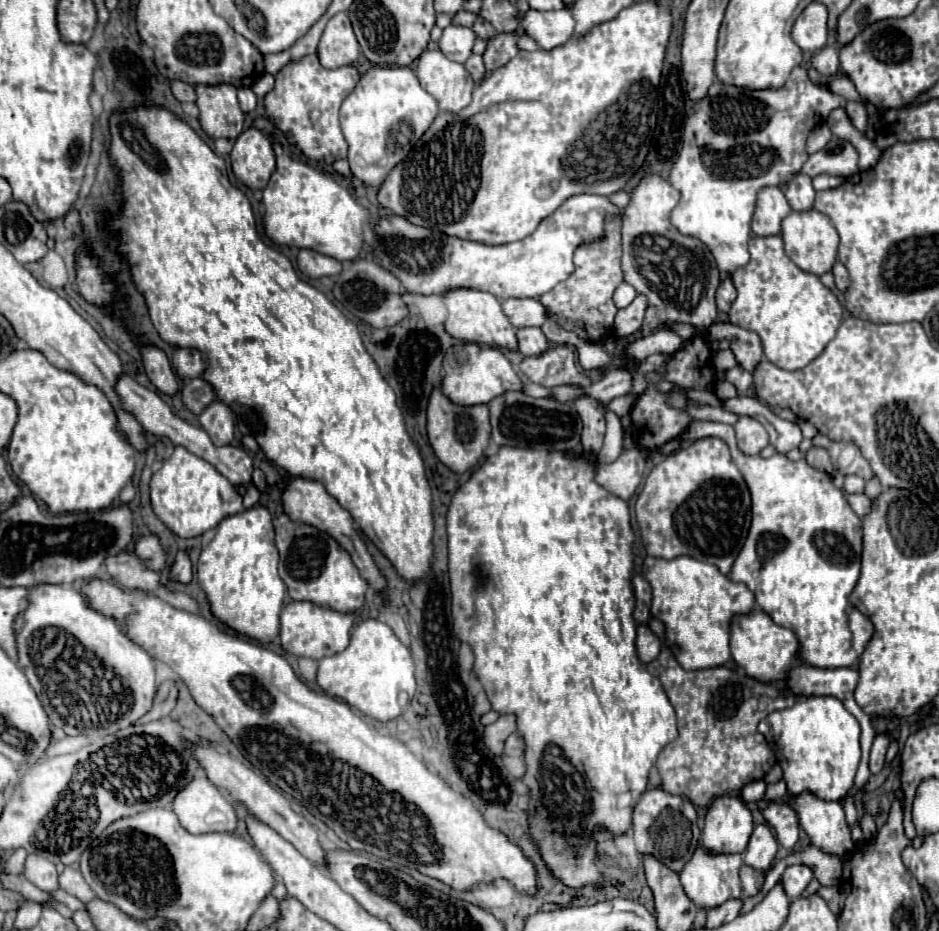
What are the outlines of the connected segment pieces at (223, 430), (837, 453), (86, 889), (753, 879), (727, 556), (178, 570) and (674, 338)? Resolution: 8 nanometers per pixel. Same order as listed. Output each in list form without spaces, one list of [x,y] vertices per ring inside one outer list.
[[[213,401],[211,405],[207,405],[205,411],[199,415],[199,423],[209,433],[211,441],[215,441],[215,445],[231,443],[231,439],[233,439],[233,415],[225,403]]]
[[[817,435],[813,439],[813,443],[815,445],[825,445],[829,449],[829,455],[831,455],[831,461],[833,461],[835,469],[841,471],[843,475],[857,473],[865,481],[873,477],[873,471],[867,465],[867,459],[861,455],[861,451],[859,451],[859,447],[855,443],[843,443],[843,441],[833,443],[833,441],[825,439],[823,435]]]
[[[65,867],[65,871],[59,875],[59,885],[63,891],[67,891],[69,895],[75,895],[83,903],[97,899],[93,889],[87,885],[87,881],[83,881],[83,875],[71,867]]]
[[[743,863],[741,869],[739,869],[739,877],[741,877],[743,895],[745,895],[745,897],[753,897],[753,895],[757,895],[757,891],[761,889],[763,879],[765,879],[765,873],[763,873],[763,871],[757,871],[757,869],[751,869],[749,865]]]
[[[705,437],[689,443],[667,455],[647,475],[645,487],[635,503],[635,515],[641,531],[641,541],[651,557],[679,557],[689,555],[697,561],[719,567],[723,575],[731,573],[731,567],[747,539],[751,527],[751,495],[743,475],[731,459],[729,447],[717,437]]]
[[[177,553],[175,565],[171,569],[171,577],[181,581],[181,583],[189,583],[191,581],[191,561],[185,553]]]
[[[659,329],[655,333],[651,333],[649,337],[643,337],[643,339],[635,341],[627,349],[627,355],[635,357],[637,361],[643,361],[647,355],[657,353],[657,351],[669,353],[669,355],[677,353],[681,349],[681,345],[683,345],[683,339],[677,333],[673,333],[669,329]]]

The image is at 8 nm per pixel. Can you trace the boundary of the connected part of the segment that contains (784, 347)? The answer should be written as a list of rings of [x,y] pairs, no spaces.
[[[779,235],[751,237],[749,253],[749,263],[731,275],[737,287],[737,299],[729,309],[729,321],[753,329],[761,337],[765,359],[771,363],[789,371],[801,369],[835,337],[843,319],[843,307],[817,275],[803,273],[785,255],[783,239]]]

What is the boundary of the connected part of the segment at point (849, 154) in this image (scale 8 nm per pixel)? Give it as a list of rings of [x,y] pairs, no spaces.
[[[831,139],[825,149],[817,151],[807,159],[807,165],[803,165],[803,173],[809,177],[821,175],[821,173],[849,177],[859,171],[857,161],[859,161],[859,153],[849,141]]]

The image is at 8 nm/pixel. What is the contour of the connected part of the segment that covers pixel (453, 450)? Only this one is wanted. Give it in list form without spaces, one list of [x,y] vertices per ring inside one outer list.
[[[435,385],[429,405],[427,405],[427,435],[429,443],[443,465],[447,465],[455,473],[465,473],[483,457],[483,451],[491,437],[489,425],[489,409],[487,405],[455,405],[447,395],[443,395],[441,387]]]

